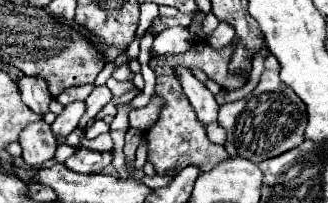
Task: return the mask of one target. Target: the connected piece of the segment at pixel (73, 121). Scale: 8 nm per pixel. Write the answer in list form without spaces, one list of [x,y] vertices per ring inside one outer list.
[[[71,102],[63,108],[63,112],[57,116],[57,120],[51,124],[51,130],[57,138],[57,144],[63,144],[61,138],[67,136],[81,120],[81,116],[85,114],[85,102]]]

